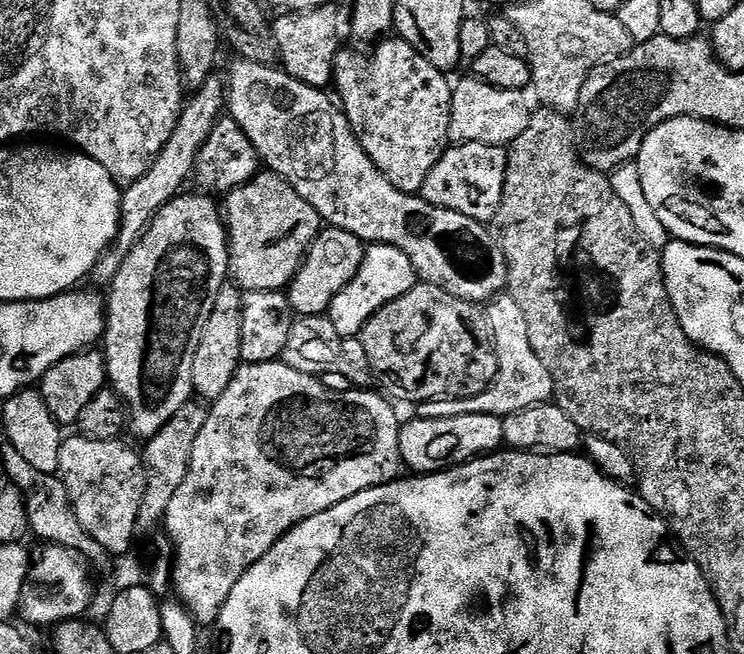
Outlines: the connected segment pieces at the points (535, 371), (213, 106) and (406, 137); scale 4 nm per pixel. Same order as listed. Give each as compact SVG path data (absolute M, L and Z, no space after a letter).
M507 294L495 297L487 305L486 323L488 331L492 333L492 342L496 350L497 371L492 385L474 398L430 400L427 404L417 404L414 411L419 419L454 418L466 414L490 414L503 418L539 404L547 404L553 399L552 379L546 366L538 362L534 346L530 346L530 330L526 330L526 318L522 309L518 307L518 302L514 302L514 298Z
M219 75L208 77L201 88L195 89L187 97L185 106L180 111L180 120L176 124L174 134L170 134L170 142L158 154L154 166L142 178L138 178L133 184L123 189L120 198L120 229L111 248L105 252L104 257L96 263L96 268L91 274L93 281L111 286L118 270L122 270L122 262L126 262L126 254L134 250L136 243L142 238L142 234L150 226L150 222L173 198L181 195L184 183L191 181L196 169L196 159L210 134L214 130L217 120L220 119L226 108L226 84Z
M385 38L379 41L379 43L371 49L371 52L372 56L367 56L364 52L351 52L348 46L341 47L332 70L334 89L336 88L337 92L335 92L335 95L338 97L340 107L344 109L344 117L350 122L352 133L355 134L357 142L362 146L362 150L366 150L370 162L374 162L374 166L378 166L380 173L383 174L398 191L411 192L413 194L423 193L426 178L430 178L430 170L434 170L434 166L444 157L444 153L447 152L450 147L448 135L450 134L450 110L452 109L453 85L451 83L448 84L449 77L445 75L445 73L439 72L434 66L430 66L430 62L426 62L426 58L422 58L422 54L418 54L418 50L414 50L414 46L410 46L404 40L399 38Z

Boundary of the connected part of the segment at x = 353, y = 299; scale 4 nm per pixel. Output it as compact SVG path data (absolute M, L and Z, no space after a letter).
M368 244L364 250L362 266L358 266L358 274L354 274L354 278L350 278L350 286L346 286L346 290L342 290L342 294L338 294L334 302L330 302L326 315L330 322L334 322L337 336L359 337L366 322L370 322L370 318L374 318L374 314L378 314L382 306L402 298L402 294L409 292L416 283L418 277L414 262L410 262L410 258L402 254L402 250L389 244Z

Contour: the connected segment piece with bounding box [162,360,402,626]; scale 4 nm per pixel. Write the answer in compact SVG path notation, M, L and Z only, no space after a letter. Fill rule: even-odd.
M268 360L264 364L244 364L234 374L230 386L226 386L226 394L218 398L208 408L206 426L198 434L194 442L194 450L190 454L190 466L186 474L186 482L178 486L178 494L170 498L170 506L166 510L162 521L163 527L168 527L168 536L172 539L172 548L176 551L174 555L174 569L170 574L174 583L174 592L178 595L179 603L184 605L185 610L191 614L197 625L215 625L220 619L220 611L230 598L230 590L238 586L238 578L250 570L258 561L267 554L275 544L283 538L295 524L300 524L306 518L314 518L314 514L322 514L338 502L346 502L346 498L354 498L362 490L370 490L379 484L389 484L391 480L401 475L402 461L400 459L400 430L402 420L396 417L392 404L383 400L376 392L360 392L364 390L351 390L344 393L331 392L326 386L320 384L319 379L310 374L302 374L283 362Z

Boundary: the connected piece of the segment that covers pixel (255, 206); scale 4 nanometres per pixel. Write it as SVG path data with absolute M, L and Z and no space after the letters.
M261 170L241 188L227 193L222 215L228 230L228 271L235 287L244 292L278 292L287 289L304 261L304 255L322 230L318 210L277 172Z

